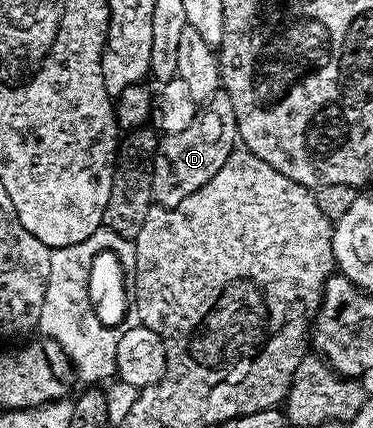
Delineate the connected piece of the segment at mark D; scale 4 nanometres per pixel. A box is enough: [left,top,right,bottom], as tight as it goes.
[150,92,239,206]

